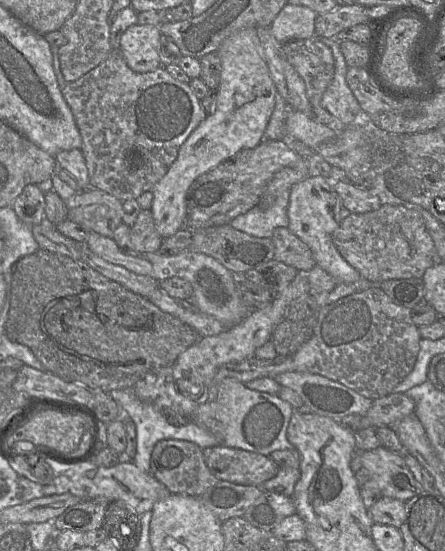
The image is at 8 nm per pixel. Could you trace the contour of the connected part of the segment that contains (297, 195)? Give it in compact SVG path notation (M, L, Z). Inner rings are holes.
M320 175L309 176L292 186L287 209L288 228L310 248L316 264L338 283L354 283L361 279L360 273L341 256L332 241L332 234L343 218L343 210L333 181Z

